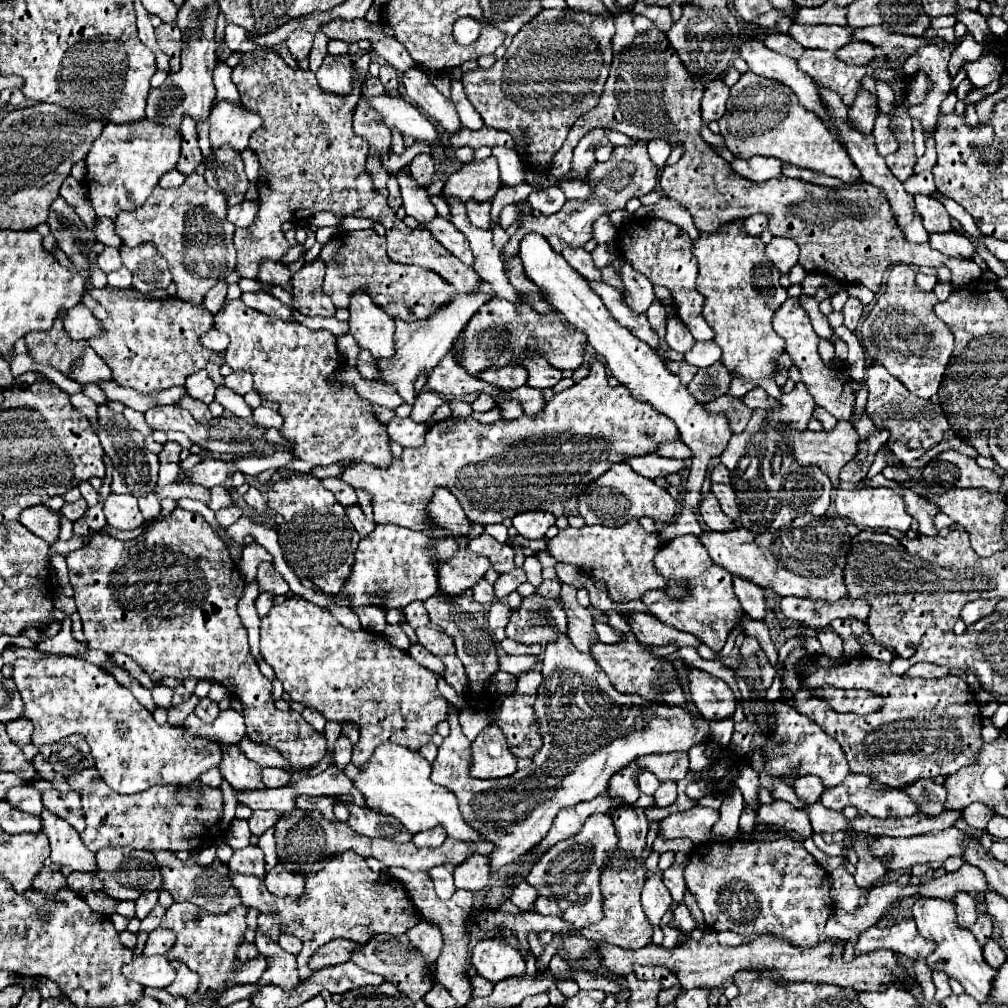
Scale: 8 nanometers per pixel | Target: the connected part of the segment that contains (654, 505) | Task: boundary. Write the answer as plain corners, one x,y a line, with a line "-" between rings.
627,463
611,465
607,473
595,479
595,483
589,483
585,493
579,495
577,507
585,523
599,523
613,527
629,523
631,519
639,521
641,517
651,517
661,523
671,523
677,513
675,499
671,499
671,495
665,489
657,487
651,479
637,475

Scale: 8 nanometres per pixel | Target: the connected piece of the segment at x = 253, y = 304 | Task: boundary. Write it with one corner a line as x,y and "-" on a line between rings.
259,291
259,293
243,293
241,299
243,299
243,303
245,303
247,307
251,307
251,309
263,311
263,313
273,315
273,317
281,317
281,319
285,319
285,321
287,321
287,319
293,319
291,307
283,305
279,299
275,299
275,297
269,295
269,293
263,293
263,291

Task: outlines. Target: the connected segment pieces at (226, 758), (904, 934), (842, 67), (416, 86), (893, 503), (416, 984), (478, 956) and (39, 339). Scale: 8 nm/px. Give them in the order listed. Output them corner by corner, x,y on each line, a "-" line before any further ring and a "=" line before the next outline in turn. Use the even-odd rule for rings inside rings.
231,745
229,749
223,751
221,759
221,775
231,783
235,791
263,791
263,781
261,781
261,767
253,761
249,761
237,745
=
907,919
887,929
871,927
863,931
859,939
855,941
853,949
855,949
855,955
867,953
873,949
891,949
915,961
915,959
925,959
927,955
931,955
935,949
935,943
923,939
915,927
915,921
=
805,49
797,63
799,69
803,69
809,77
823,83
825,87
835,89
843,97
845,105
855,99
857,89
861,87
861,79
867,75
867,69
847,65
823,49
=
411,67
409,71
403,73
401,83
405,87
405,95
415,105
419,105
431,119
435,119
445,131
455,133
455,131
461,129
461,119
459,119
459,113
457,113
455,105
451,103
451,99
443,97
433,87
427,73
423,73
417,67
=
839,489
835,495
835,507
841,517
847,517
857,527
871,529
899,529
909,531
913,517
905,511
903,499
887,489
=
375,935
373,939
369,939
363,947
359,947
359,951
351,951
351,961
357,963
359,967
371,971
371,973
377,973
377,975
383,975
385,981
393,983
405,997
409,997
413,1003
421,1001
423,995
431,989
433,985
433,979
427,979
425,973
433,973
435,971
435,965
425,965
421,955
409,947
409,939
407,935
=
491,939
481,941
473,947
471,963
477,973
491,983
525,973
525,959
521,953
507,943
497,943
=
59,311
53,327
49,331
37,331
25,335
27,343
27,353
33,357
35,363
51,365
57,371
61,371
65,377
71,375
73,361
83,355
83,351
89,347
87,341
79,343
73,341
67,331
63,331
63,315
67,311

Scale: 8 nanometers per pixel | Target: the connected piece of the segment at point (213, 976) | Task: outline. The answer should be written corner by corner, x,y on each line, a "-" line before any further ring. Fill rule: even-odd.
173,903
167,913
161,919
161,925
165,929
171,929
177,935
175,945
171,947
171,951
167,953
169,959
181,959
191,971
195,971
201,979
199,983
199,995
203,999
213,999
221,993
225,993
227,985
229,985
229,975
233,971
235,959
237,959
237,949
243,943
243,935
245,935
245,915
247,915
247,907
235,907
229,913
223,915
213,915
207,913
205,909
193,905
193,903

